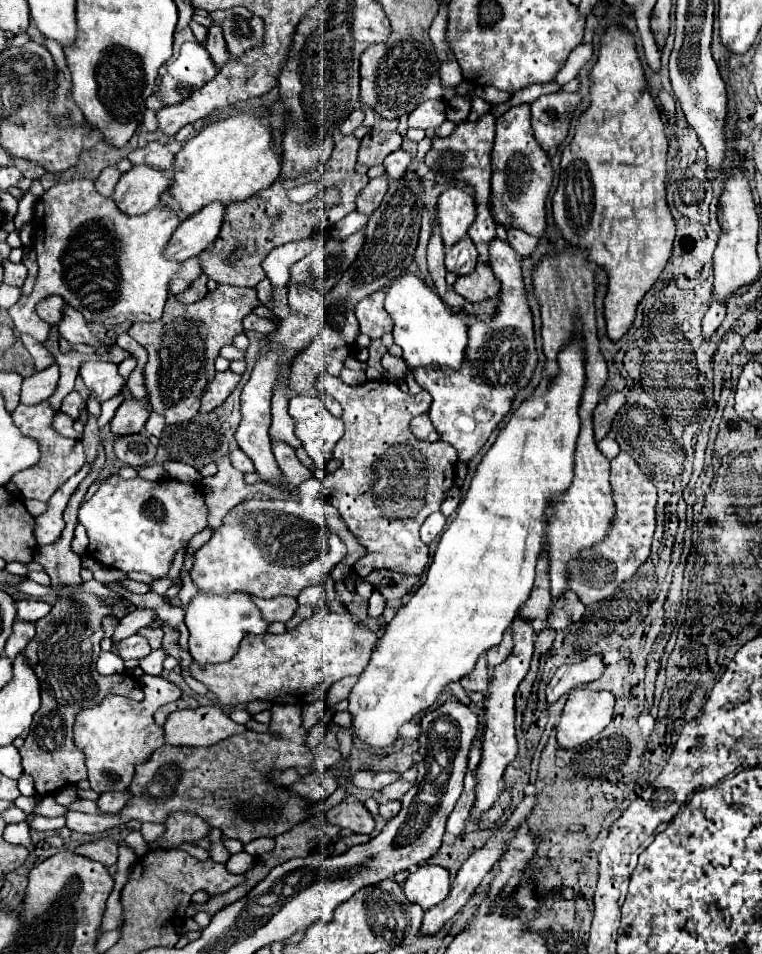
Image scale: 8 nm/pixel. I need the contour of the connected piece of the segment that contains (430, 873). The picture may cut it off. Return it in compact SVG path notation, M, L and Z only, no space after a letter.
M420 865L404 883L404 895L422 909L430 909L444 901L448 891L450 873L440 865Z

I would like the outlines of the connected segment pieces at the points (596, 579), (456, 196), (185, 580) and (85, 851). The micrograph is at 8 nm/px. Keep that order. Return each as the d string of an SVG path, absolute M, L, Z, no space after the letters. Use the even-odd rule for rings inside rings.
M620 451L612 459L610 485L616 503L616 517L608 537L600 545L592 549L584 549L582 555L574 559L572 565L568 565L570 589L582 599L584 605L610 599L618 585L622 585L626 579L632 579L636 575L636 571L644 565L644 561L650 555L650 543L656 529L656 487L648 479L648 475L636 465L634 457L628 457L628 453ZM578 565L584 567L578 571Z
M450 185L438 197L438 211L444 245L452 247L456 241L466 237L476 217L476 203L474 197L464 187Z
M181 571L180 574L183 586L181 588L181 591L178 593L178 596L180 598L181 601L181 607L182 609L186 609L190 599L196 595L197 588L196 586L193 584L189 573L185 572L185 571Z
M104 837L104 839L98 839L98 841L90 841L90 843L84 843L76 849L78 855L84 855L88 859L94 859L94 861L100 861L102 865L110 867L116 863L118 859L118 845L112 837Z

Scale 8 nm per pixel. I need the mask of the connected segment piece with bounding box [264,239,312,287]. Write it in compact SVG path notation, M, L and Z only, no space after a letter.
M300 239L286 245L280 245L270 251L264 259L264 271L272 283L272 287L286 287L290 281L290 267L306 257L312 251L312 241Z

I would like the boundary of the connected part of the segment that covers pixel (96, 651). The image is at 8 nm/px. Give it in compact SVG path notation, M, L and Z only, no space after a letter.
M58 593L58 601L52 611L44 619L36 621L36 635L22 655L28 659L28 665L34 669L40 681L42 705L34 715L30 735L20 747L20 757L24 773L34 779L38 795L52 795L54 791L66 785L74 785L82 779L88 779L84 751L76 747L72 733L80 709L96 707L108 695L124 695L128 699L142 701L144 693L140 689L140 683L130 675L104 677L96 671L96 661L100 657L100 641L104 639L100 627L102 617L124 617L134 609L136 607L126 599L108 609L96 595Z

